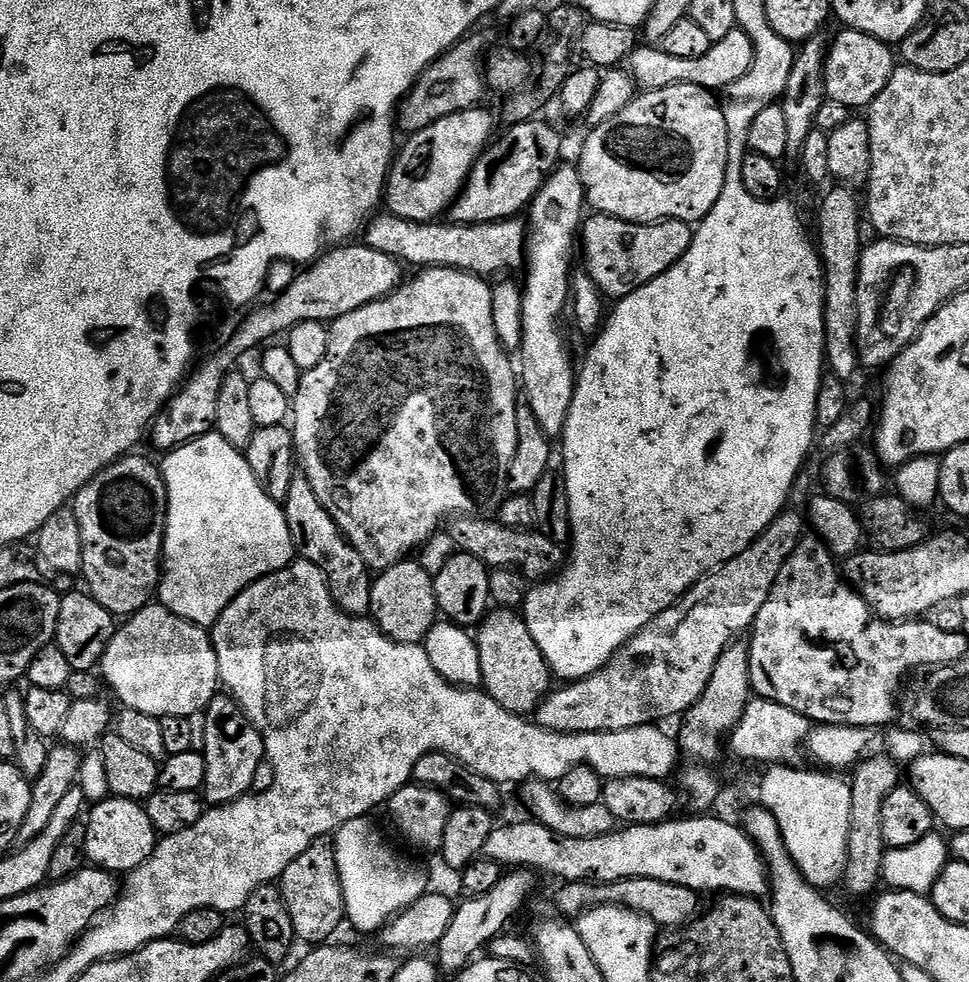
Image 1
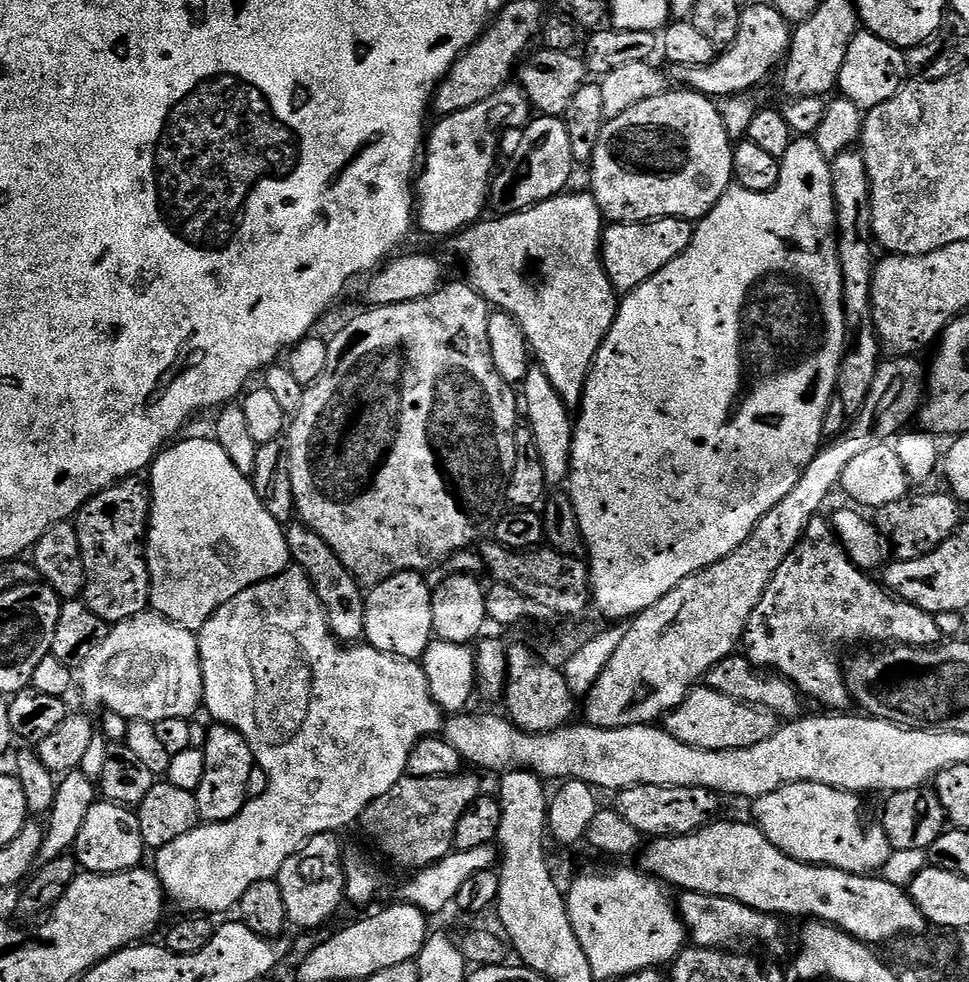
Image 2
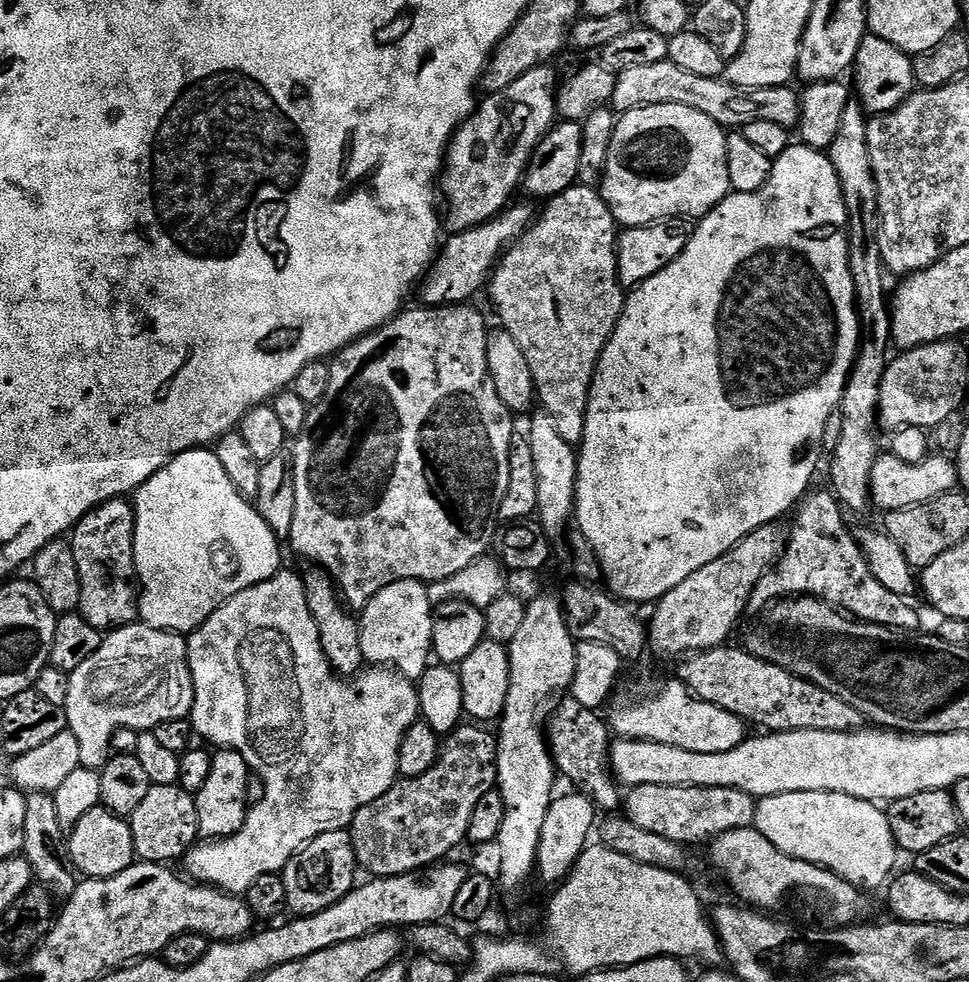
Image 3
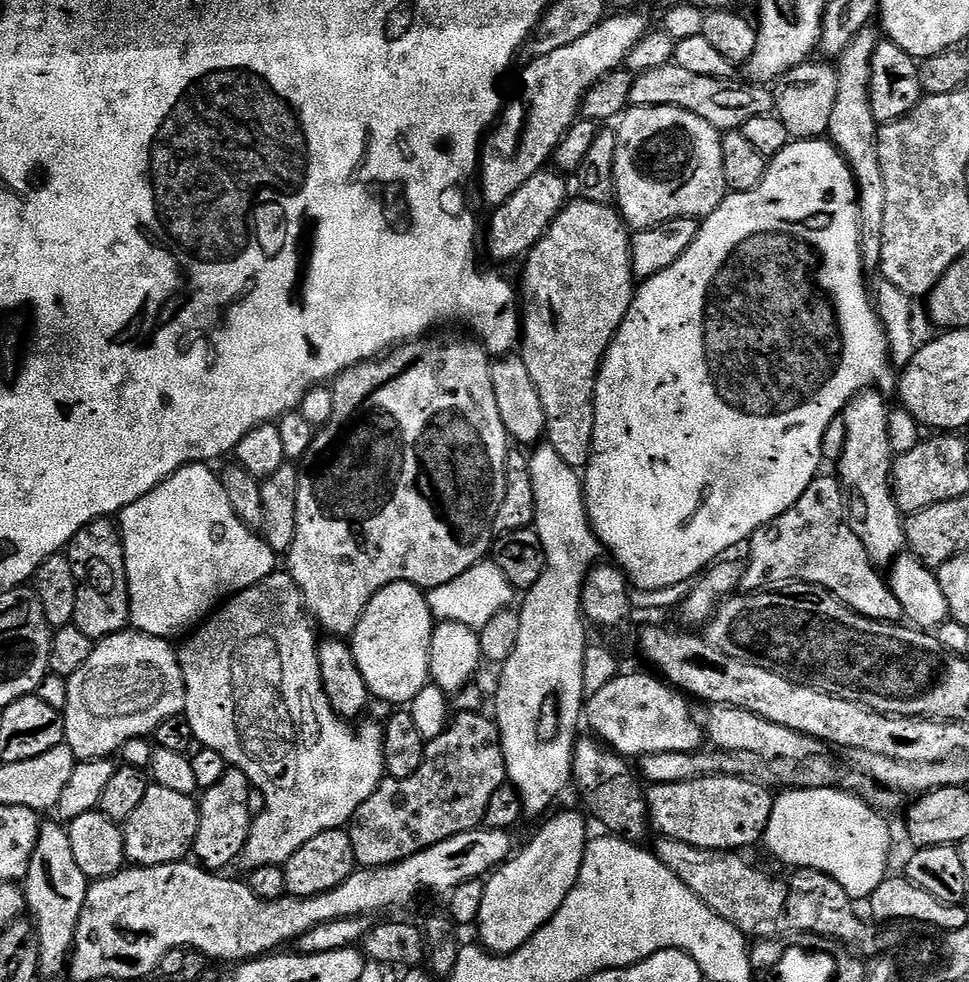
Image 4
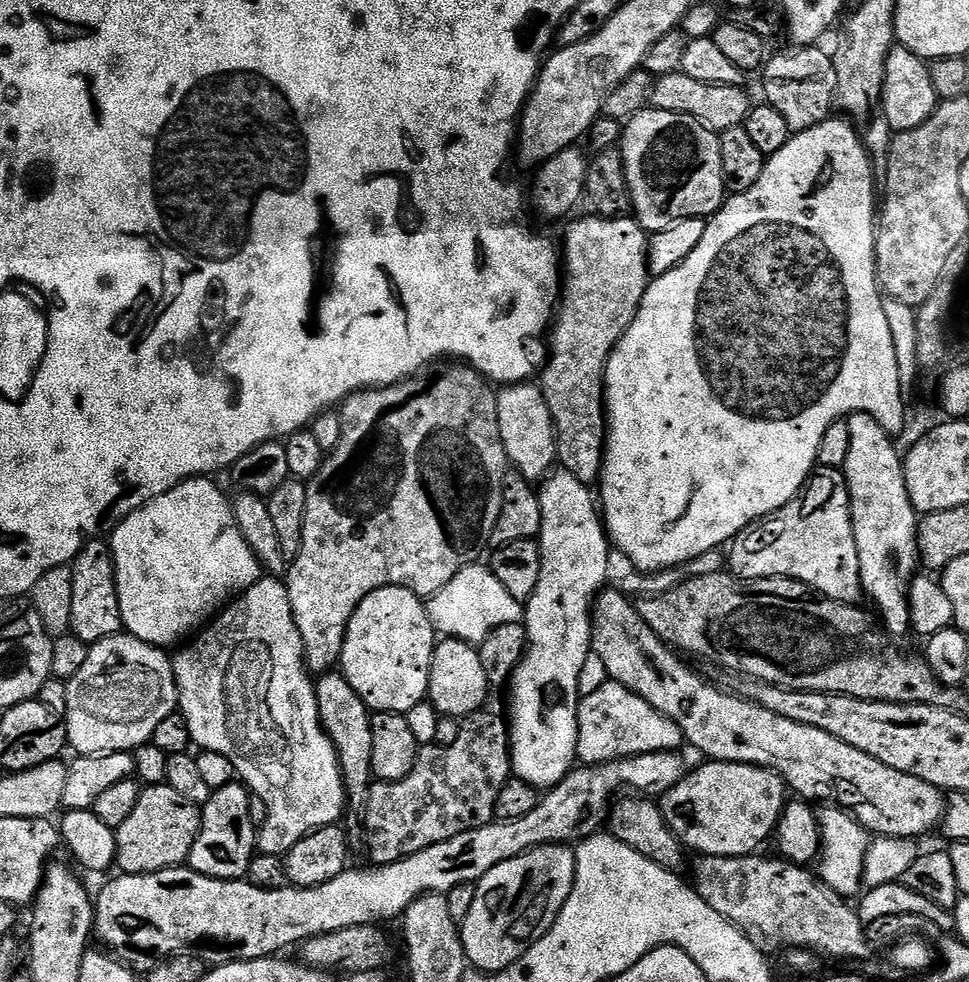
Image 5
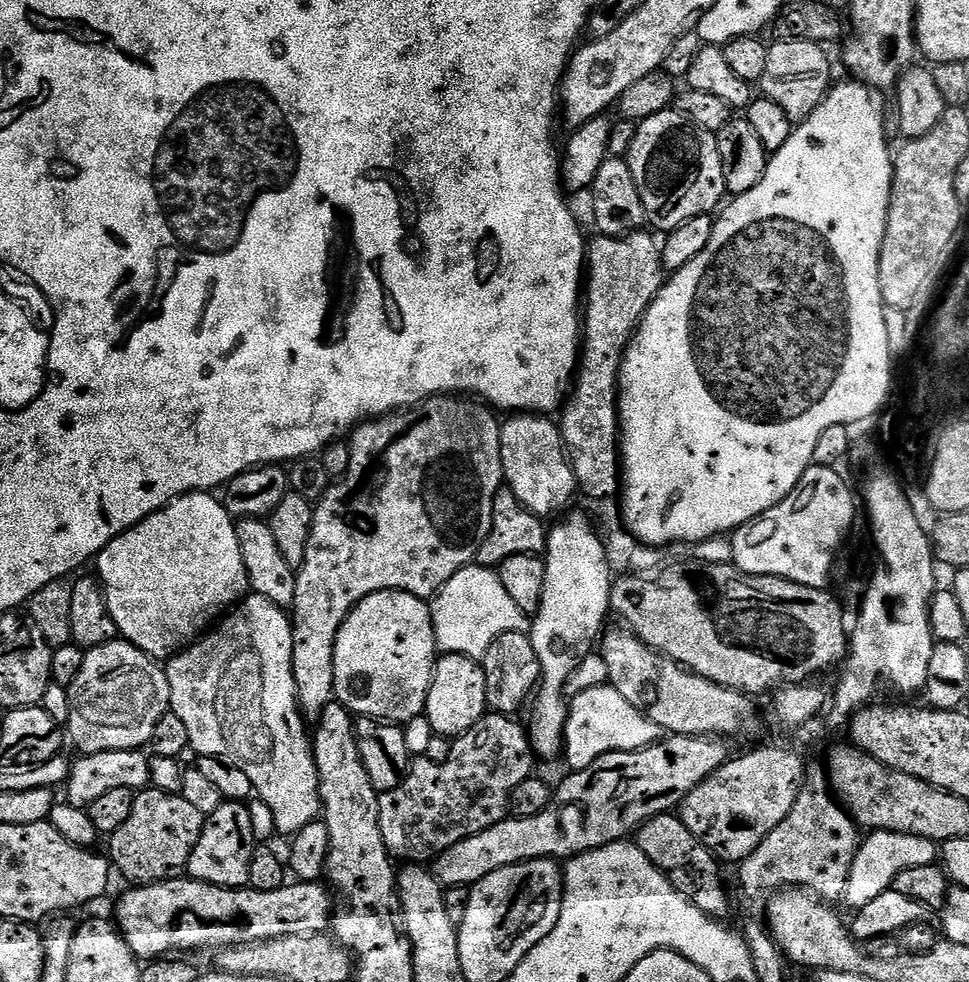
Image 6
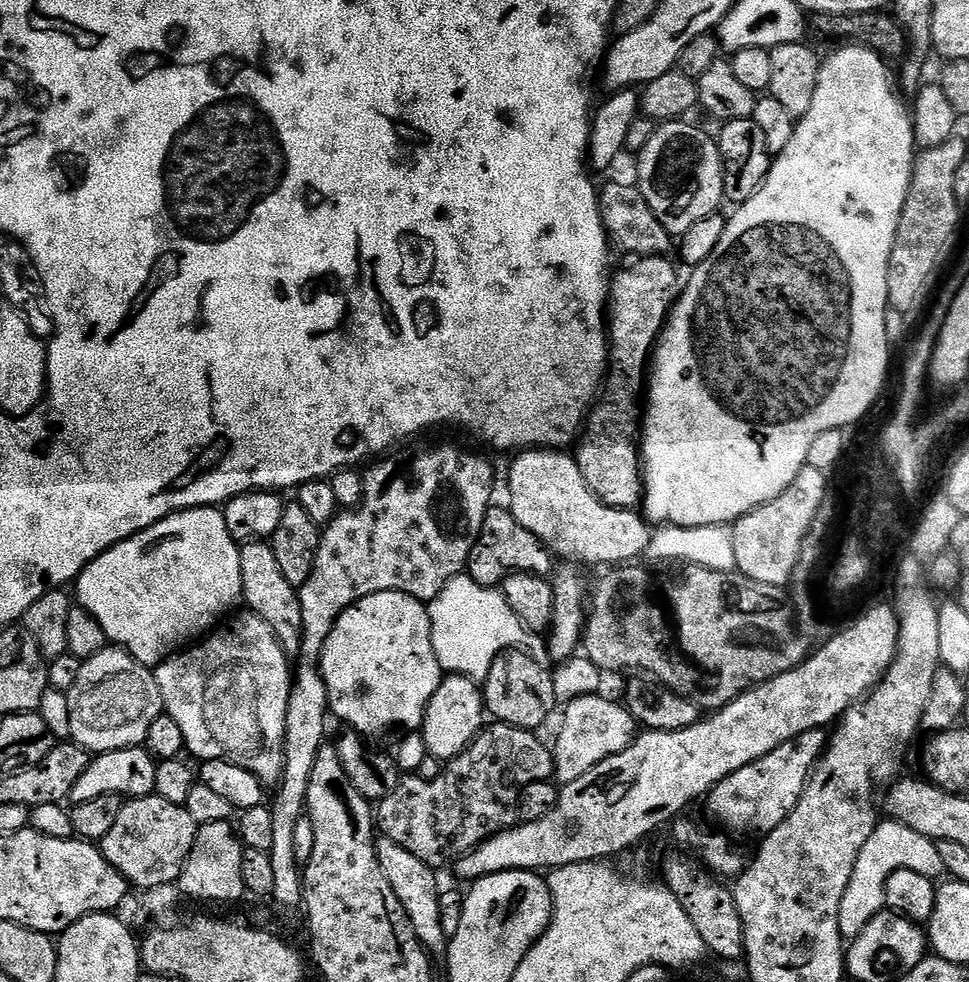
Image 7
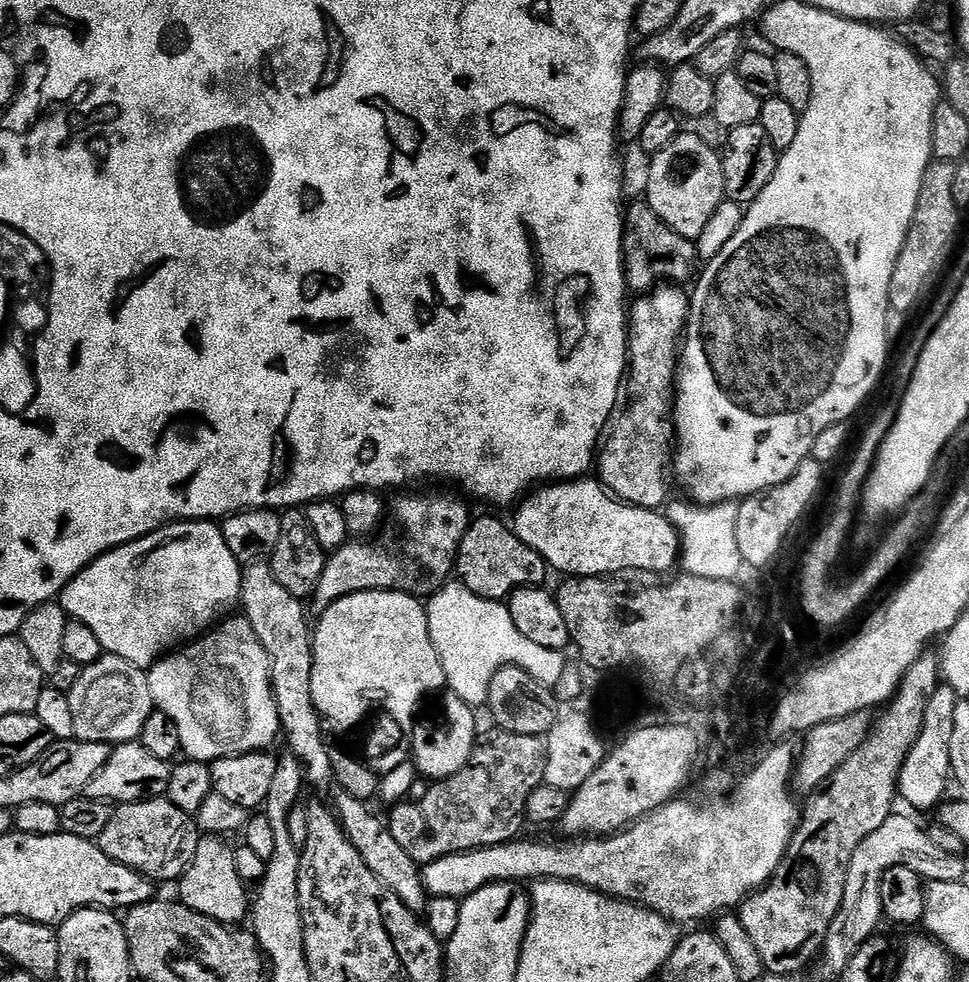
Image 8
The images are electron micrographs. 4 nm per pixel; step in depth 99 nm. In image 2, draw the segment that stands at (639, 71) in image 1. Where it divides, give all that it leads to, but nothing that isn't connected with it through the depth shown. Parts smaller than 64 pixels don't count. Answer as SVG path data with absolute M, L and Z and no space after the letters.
M771 3L752 4L743 9L738 22L738 38L717 54L706 66L691 68L690 66L675 66L671 69L672 76L681 80L681 85L700 92L703 96L723 98L751 93L772 71L783 65L788 47L792 41L793 29L787 20L778 14Z

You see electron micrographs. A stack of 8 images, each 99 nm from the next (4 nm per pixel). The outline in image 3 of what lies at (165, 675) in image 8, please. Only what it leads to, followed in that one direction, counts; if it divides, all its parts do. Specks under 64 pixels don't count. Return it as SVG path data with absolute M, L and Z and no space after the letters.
M281 570L266 578L266 582L258 582L258 586L250 586L234 598L230 598L206 622L201 628L196 629L187 637L188 641L188 669L192 675L194 686L194 702L190 719L195 735L200 736L228 736L226 746L242 758L246 758L249 769L255 775L261 776L266 786L266 794L262 802L251 805L248 817L242 826L242 830L236 836L229 836L227 840L219 842L200 842L193 847L186 857L188 864L187 875L214 888L222 888L233 894L244 894L257 878L262 874L283 873L284 867L290 862L290 858L298 849L310 843L318 834L327 832L342 832L351 825L354 814L362 810L362 806L370 806L374 798L382 798L386 790L390 790L398 779L398 746L411 724L417 723L420 716L420 693L413 681L405 680L403 676L375 666L361 671L355 677L354 683L345 682L333 672L326 654L322 650L322 642L318 634L318 626L314 622L314 614L310 614L310 606L306 606L306 590L304 581L299 575Z

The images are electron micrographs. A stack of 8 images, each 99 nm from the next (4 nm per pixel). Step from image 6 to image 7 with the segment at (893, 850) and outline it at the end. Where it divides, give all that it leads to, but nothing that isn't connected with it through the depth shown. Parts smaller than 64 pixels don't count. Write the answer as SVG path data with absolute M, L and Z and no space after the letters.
M888 818L885 821L885 824L884 821L877 823L874 834L870 834L866 846L862 846L858 862L854 862L854 874L850 874L850 886L846 886L846 895L842 897L838 922L840 935L845 938L859 934L870 918L885 911L884 887L886 878L890 878L894 870L909 868L935 880L945 875L942 854L938 854L935 840L918 834L918 830L910 830L910 826L899 824L897 820Z

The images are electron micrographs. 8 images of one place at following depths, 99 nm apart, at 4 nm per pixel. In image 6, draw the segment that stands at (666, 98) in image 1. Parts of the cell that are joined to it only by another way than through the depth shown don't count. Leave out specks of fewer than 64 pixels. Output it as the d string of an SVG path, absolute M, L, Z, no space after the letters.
M679 110L654 114L654 118L639 121L626 159L630 166L630 174L634 174L638 194L642 194L648 224L653 229L661 228L661 233L670 233L688 220L715 213L721 207L720 199L726 196L722 158L718 154L716 133L698 126L689 116L684 116Z

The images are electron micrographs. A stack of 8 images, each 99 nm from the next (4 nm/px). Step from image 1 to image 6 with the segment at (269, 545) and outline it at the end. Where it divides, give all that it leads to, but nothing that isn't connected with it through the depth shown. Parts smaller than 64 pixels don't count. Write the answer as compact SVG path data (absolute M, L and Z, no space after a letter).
M211 491L188 492L184 496L179 496L177 500L171 500L165 508L159 508L154 514L150 514L142 522L138 522L134 527L130 530L126 530L118 538L111 540L94 560L97 572L95 572L95 575L99 579L100 587L104 589L106 606L110 610L110 618L116 623L117 633L119 633L123 639L127 640L129 644L133 644L135 648L142 650L146 655L152 657L152 659L157 662L167 661L169 658L175 656L177 652L187 648L217 617L227 613L229 609L249 591L246 562L242 562L242 546L238 546L236 520L226 511L223 503L221 503L217 497L215 500L212 496L215 495L213 495Z

